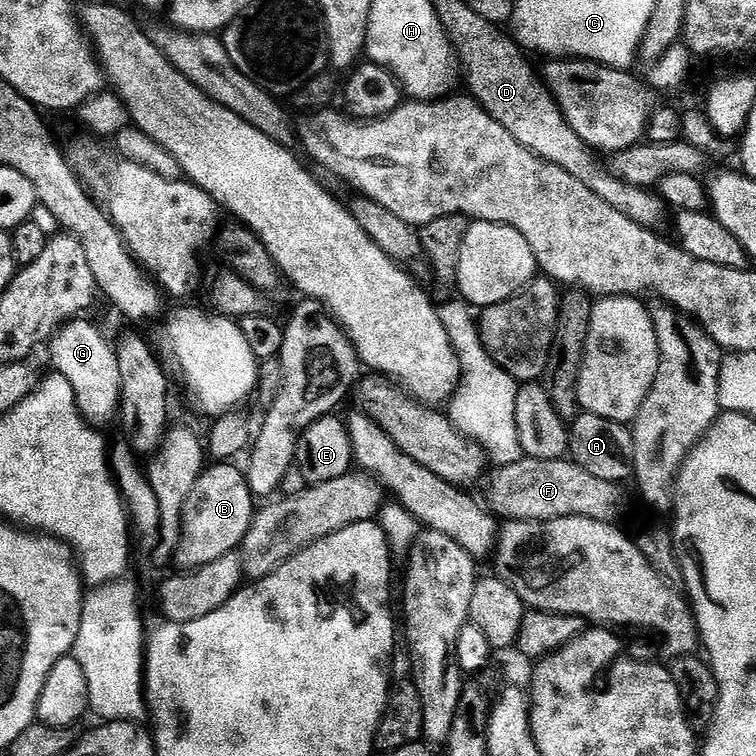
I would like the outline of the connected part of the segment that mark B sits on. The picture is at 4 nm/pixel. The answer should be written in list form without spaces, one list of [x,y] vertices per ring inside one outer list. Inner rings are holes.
[[[232,462],[213,463],[205,467],[198,482],[194,482],[194,490],[190,490],[186,506],[182,506],[180,541],[174,557],[175,567],[180,567],[177,569],[194,572],[202,566],[210,566],[210,562],[218,562],[222,554],[235,552],[243,545],[258,504],[248,485],[247,475],[241,469],[239,472],[236,466]]]

